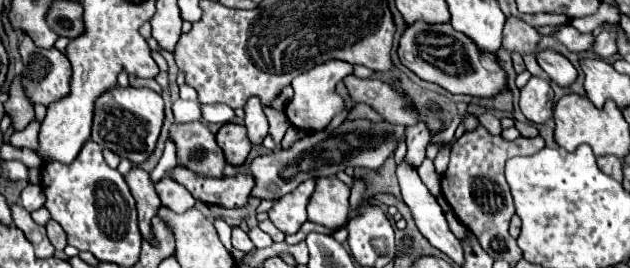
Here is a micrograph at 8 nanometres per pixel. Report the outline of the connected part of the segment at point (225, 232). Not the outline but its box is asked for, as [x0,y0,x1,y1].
[215,221,233,251]

